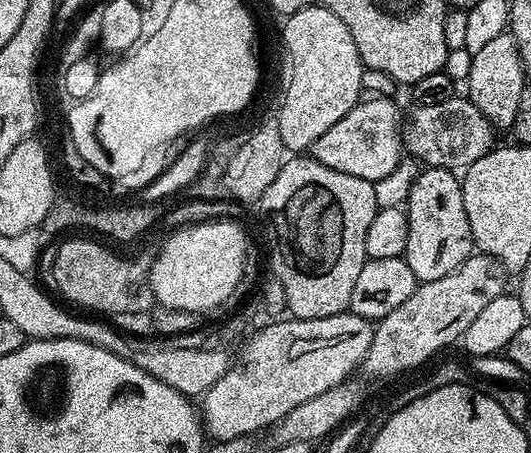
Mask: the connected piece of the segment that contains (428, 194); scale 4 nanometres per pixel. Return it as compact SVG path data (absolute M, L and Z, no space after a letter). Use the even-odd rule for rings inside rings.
M441 166L422 169L415 184L411 184L407 203L409 231L405 263L415 272L418 283L439 280L455 268L459 268L474 253L471 224L467 220L467 208L463 208L461 178L454 171Z

